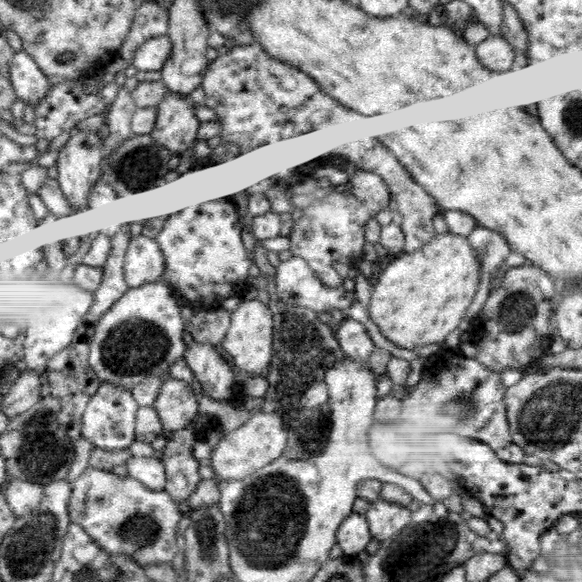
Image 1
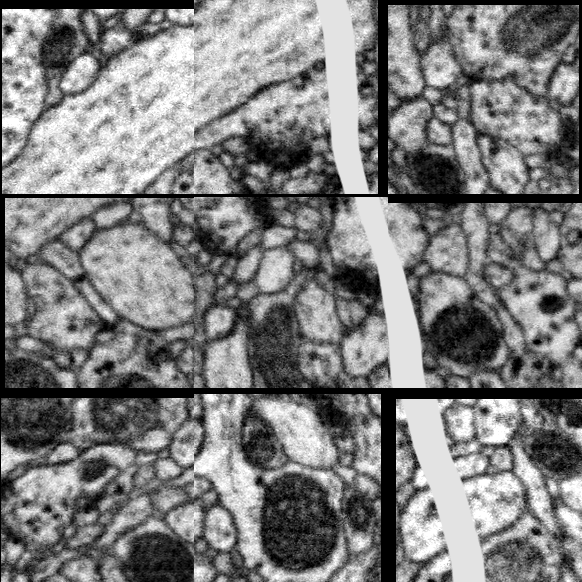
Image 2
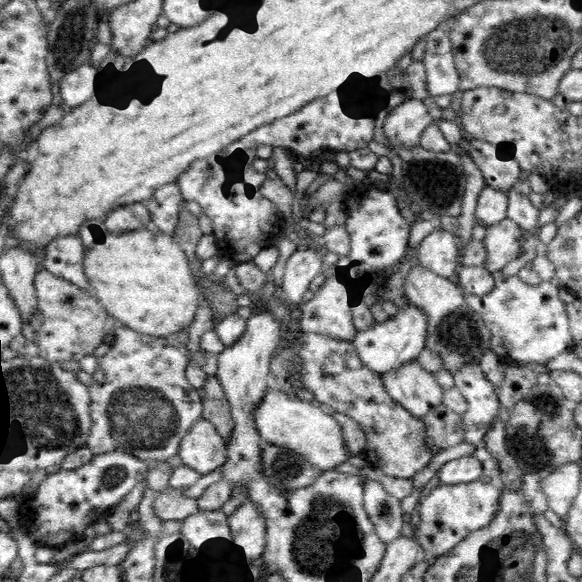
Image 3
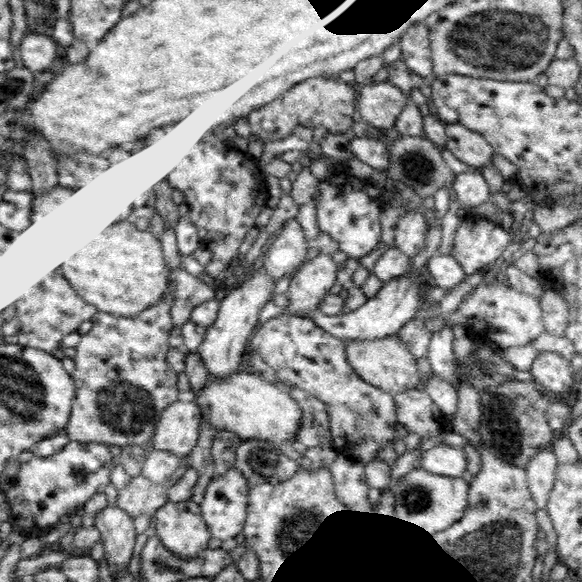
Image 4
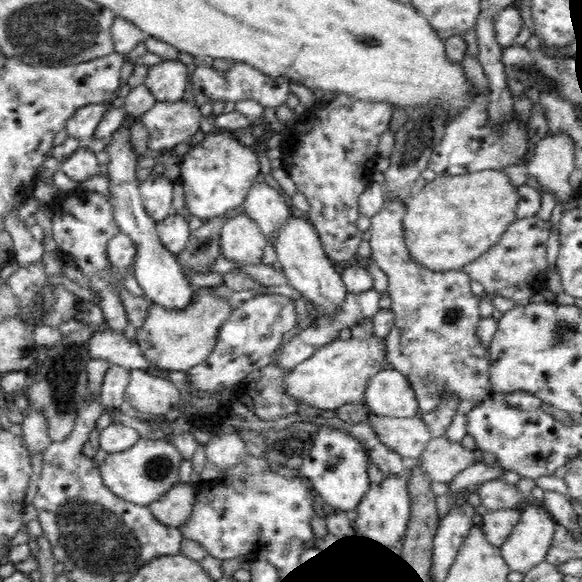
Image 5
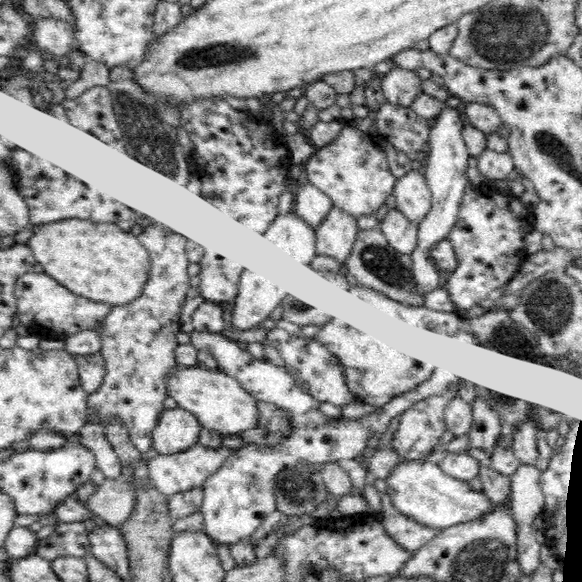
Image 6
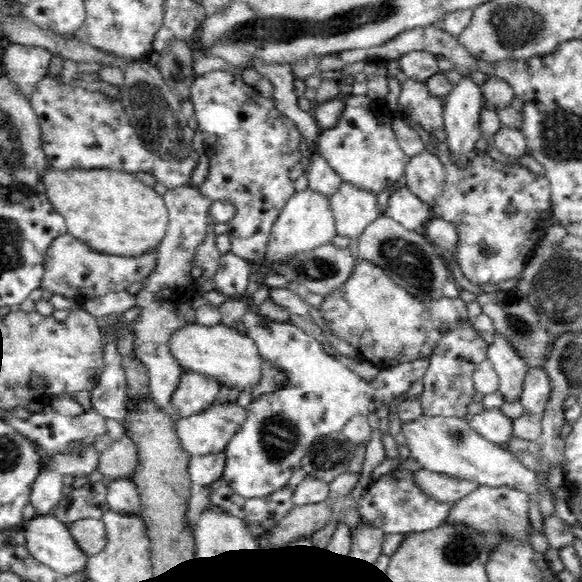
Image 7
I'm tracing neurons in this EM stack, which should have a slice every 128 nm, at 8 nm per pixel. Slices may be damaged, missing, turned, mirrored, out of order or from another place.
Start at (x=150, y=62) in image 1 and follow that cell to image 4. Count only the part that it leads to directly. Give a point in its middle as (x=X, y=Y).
(x=415, y=53)

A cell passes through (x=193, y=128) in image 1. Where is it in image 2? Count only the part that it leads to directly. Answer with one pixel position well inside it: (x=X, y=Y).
(x=406, y=126)

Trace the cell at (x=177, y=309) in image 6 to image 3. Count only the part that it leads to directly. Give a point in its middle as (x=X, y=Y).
(x=142, y=401)

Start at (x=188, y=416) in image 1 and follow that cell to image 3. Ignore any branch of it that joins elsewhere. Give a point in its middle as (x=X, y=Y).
(x=410, y=387)

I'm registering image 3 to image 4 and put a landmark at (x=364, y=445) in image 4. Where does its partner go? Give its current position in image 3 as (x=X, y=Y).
(x=389, y=458)

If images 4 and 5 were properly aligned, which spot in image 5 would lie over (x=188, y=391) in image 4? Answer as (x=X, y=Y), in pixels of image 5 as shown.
(x=373, y=362)

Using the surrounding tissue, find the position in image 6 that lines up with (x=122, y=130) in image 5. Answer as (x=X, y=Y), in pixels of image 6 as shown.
(x=447, y=137)

